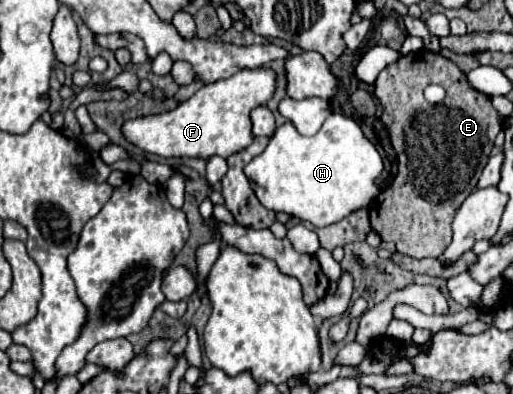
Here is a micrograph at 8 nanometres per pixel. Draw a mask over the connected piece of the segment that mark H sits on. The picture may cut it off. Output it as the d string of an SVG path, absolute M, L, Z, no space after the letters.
M330 114L322 130L314 136L302 136L292 122L278 126L266 150L244 168L258 200L266 208L274 212L286 212L288 216L296 216L300 220L312 222L318 228L340 222L344 216L360 208L368 208L370 202L380 192L380 188L376 186L376 178L380 176L382 170L384 170L382 156L378 154L374 144L364 136L360 124L356 124L352 118L342 114Z

